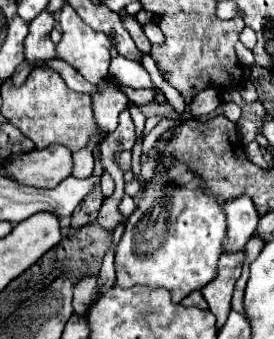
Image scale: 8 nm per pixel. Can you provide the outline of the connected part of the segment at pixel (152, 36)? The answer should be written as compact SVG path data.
M152 22L144 24L142 30L152 44L162 44L164 42L164 36L156 24Z

